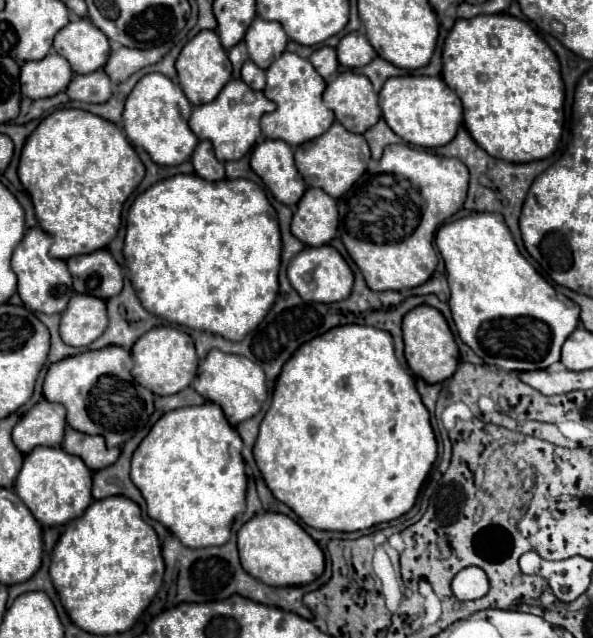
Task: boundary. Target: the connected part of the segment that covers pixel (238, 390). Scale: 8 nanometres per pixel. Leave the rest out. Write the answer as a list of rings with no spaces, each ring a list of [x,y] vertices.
[[[212,349],[208,353],[208,357],[200,363],[198,375],[196,375],[192,387],[206,401],[218,403],[232,427],[236,427],[238,423],[254,417],[260,411],[266,397],[268,397],[266,377],[264,377],[264,371],[260,369],[260,365],[256,365],[254,361],[248,361],[246,357],[230,355],[230,353],[224,353],[220,349]]]

